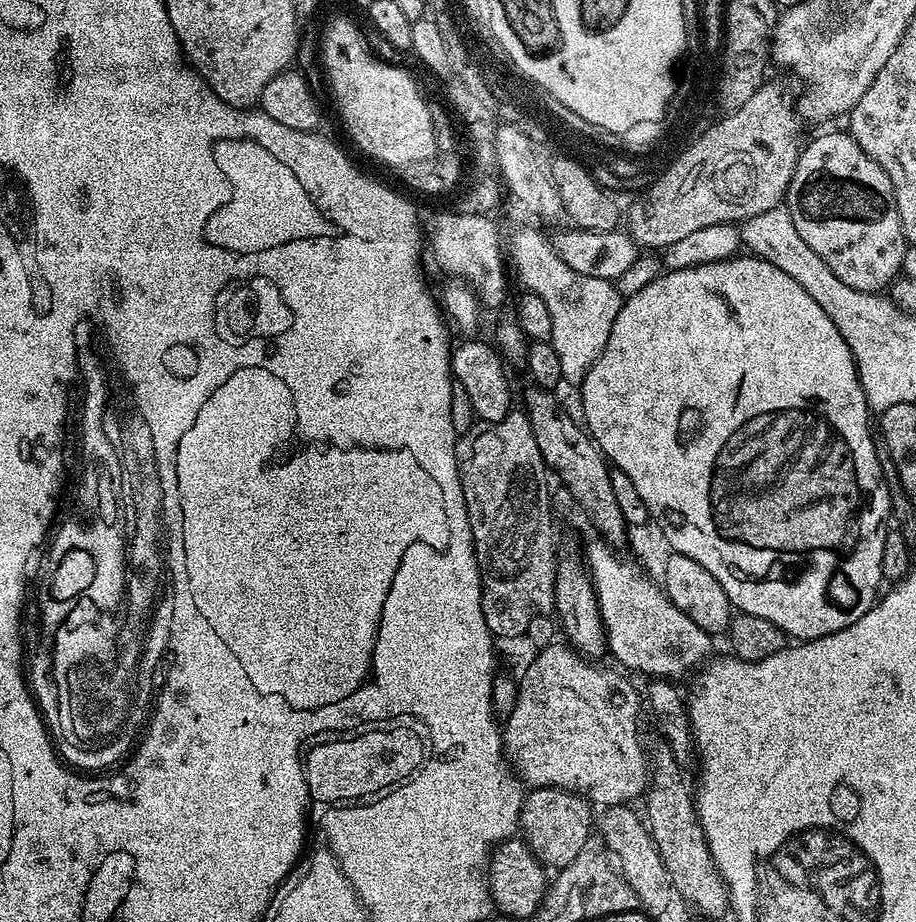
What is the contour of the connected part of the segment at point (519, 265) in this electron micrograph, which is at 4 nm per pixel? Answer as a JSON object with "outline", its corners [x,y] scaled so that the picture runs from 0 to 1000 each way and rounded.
{"outline":[[[568,247],[559,256],[555,273],[559,277],[559,291],[571,311],[587,319],[596,332],[600,332],[600,345],[605,345],[602,371],[609,384],[609,394],[619,415],[632,419],[648,397],[651,389],[659,383],[666,358],[670,358],[670,345],[679,329],[679,320],[671,307],[657,302],[644,302],[631,297],[607,274],[604,261],[598,260],[585,247]]]}

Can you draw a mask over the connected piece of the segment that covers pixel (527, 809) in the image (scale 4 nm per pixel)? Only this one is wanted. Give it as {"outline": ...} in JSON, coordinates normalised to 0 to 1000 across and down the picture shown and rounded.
{"outline":[[[581,855],[572,864],[567,901],[572,914],[591,937],[610,944],[627,935],[627,931],[631,931],[631,922],[642,916],[648,902],[646,880],[647,873],[629,859],[619,859],[612,855]]]}

